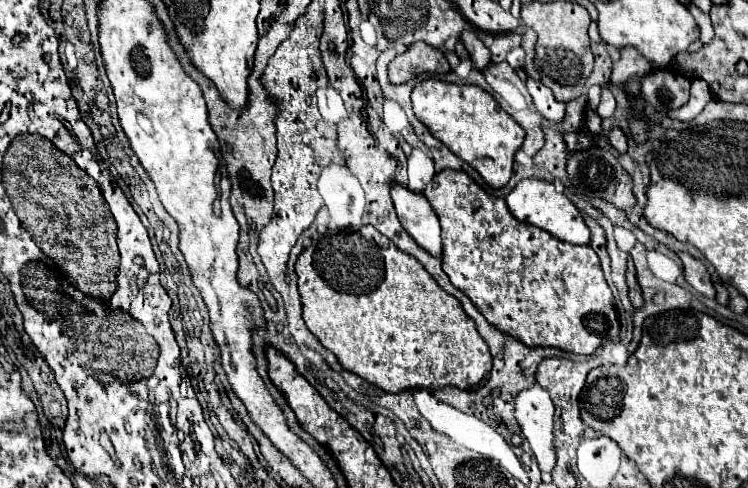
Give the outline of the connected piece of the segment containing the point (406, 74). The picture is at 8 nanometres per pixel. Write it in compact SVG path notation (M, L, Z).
M415 42L403 54L391 60L389 64L389 82L391 84L405 84L423 72L431 74L447 74L449 62L445 60L443 52L425 44Z

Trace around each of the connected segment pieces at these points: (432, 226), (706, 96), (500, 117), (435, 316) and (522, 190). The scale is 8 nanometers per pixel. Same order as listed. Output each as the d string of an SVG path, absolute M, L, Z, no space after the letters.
M395 186L391 190L391 198L399 216L401 226L407 230L407 234L429 254L435 258L441 258L443 254L443 242L441 242L441 226L437 220L437 214L429 206L427 198L423 194L409 192L407 188Z
M695 78L695 80L691 82L691 98L689 98L689 102L687 102L685 106L677 108L677 110L667 112L667 114L669 114L671 118L675 118L675 120L693 120L711 98L713 98L713 96L711 96L711 92L709 92L709 86L707 86L703 80Z
M423 80L411 94L415 116L441 140L455 156L473 166L493 188L503 188L513 176L513 156L521 148L523 128L479 86L461 86L443 80Z
M373 226L345 228L313 240L313 244L299 254L295 272L299 276L299 294L307 328L337 356L345 370L361 376L365 382L385 392L413 388L437 390L443 386L467 390L477 386L489 374L489 348L479 336L473 320L463 312L461 302L441 290L419 260L401 252Z
M527 178L521 180L507 196L505 202L511 210L511 214L525 224L533 224L549 234L553 234L555 238L569 242L569 244L587 244L589 242L589 228L585 226L581 212L573 206L573 202L555 190L555 186L551 182L539 180L539 178Z

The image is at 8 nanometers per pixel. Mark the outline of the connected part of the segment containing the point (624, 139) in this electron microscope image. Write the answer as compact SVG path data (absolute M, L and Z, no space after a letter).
M620 128L611 130L607 137L610 145L620 153L626 153L628 150L628 137L625 132Z

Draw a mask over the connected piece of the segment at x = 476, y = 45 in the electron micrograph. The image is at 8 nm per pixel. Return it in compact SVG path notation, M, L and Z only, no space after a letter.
M463 30L461 36L459 36L459 40L463 42L463 46L465 46L465 50L469 52L469 56L471 56L471 60L473 60L473 66L475 66L477 70L489 66L491 54L489 54L489 50L483 46L483 42L477 38L477 34L475 34L473 30Z

